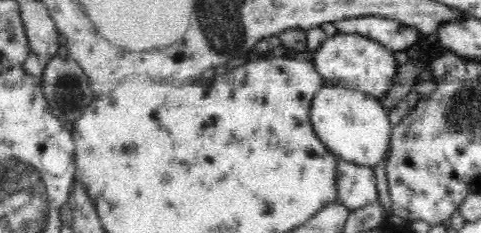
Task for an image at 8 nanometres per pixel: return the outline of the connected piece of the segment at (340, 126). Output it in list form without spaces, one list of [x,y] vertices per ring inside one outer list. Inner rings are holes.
[[[325,83],[314,96],[310,122],[315,135],[328,151],[341,160],[372,167],[383,161],[385,153],[389,151],[391,115],[383,110],[380,99],[371,98],[360,91]]]

